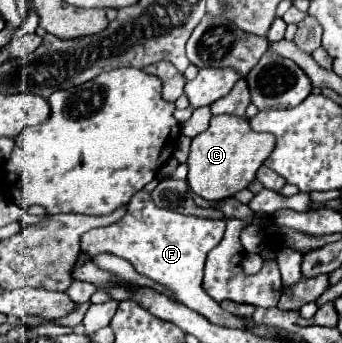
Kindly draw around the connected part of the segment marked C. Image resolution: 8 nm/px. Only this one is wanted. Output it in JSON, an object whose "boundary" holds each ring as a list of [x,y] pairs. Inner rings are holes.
{"boundary":[[[216,115],[210,119],[208,129],[192,139],[192,149],[188,157],[188,185],[196,195],[208,201],[232,197],[254,181],[258,167],[270,157],[274,147],[276,137],[250,129],[246,117]]]}

